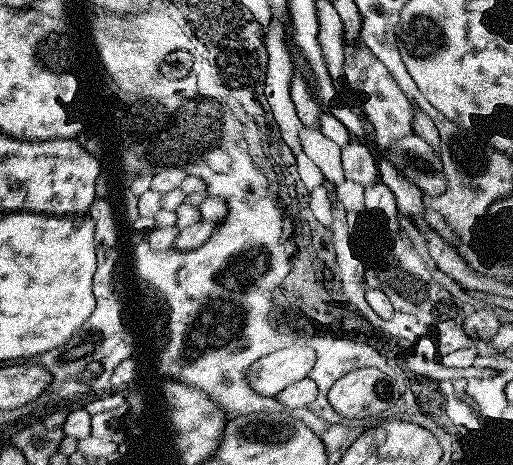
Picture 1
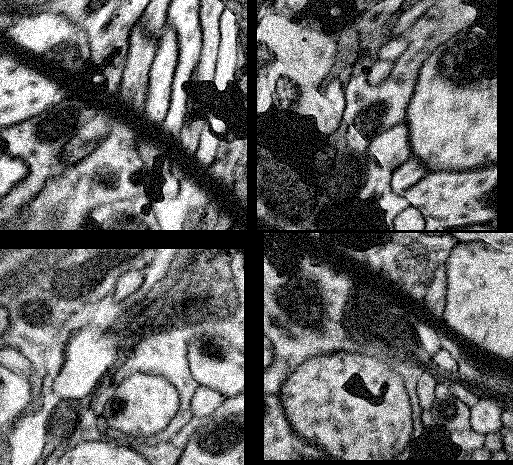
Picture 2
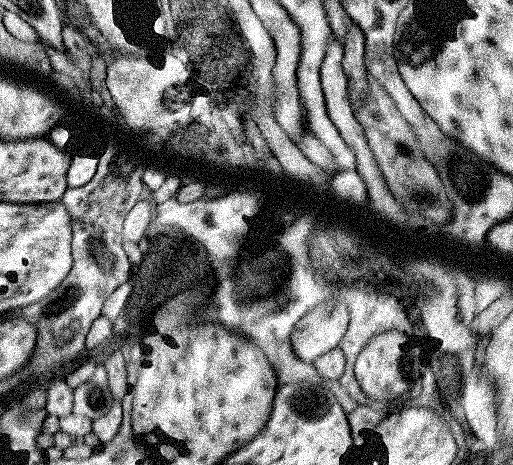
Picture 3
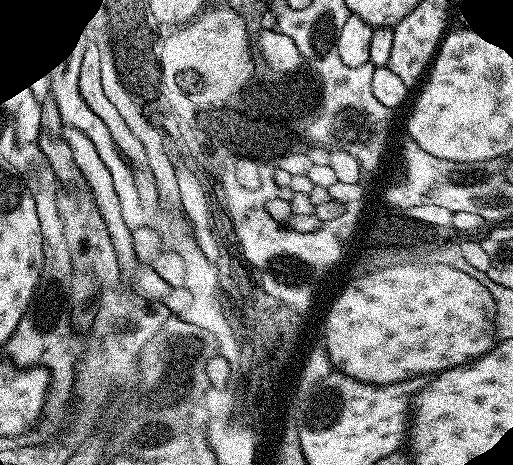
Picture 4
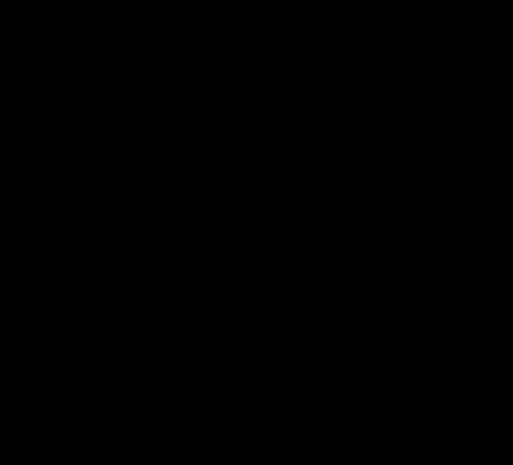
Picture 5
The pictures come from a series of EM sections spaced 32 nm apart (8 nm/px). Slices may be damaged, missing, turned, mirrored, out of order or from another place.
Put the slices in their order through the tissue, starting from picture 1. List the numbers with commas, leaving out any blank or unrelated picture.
1, 3, 4, 2

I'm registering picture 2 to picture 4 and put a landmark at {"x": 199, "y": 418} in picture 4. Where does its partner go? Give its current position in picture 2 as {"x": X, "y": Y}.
{"x": 78, "y": 322}

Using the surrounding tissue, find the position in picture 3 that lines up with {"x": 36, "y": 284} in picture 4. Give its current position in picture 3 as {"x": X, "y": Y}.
{"x": 464, "y": 146}

